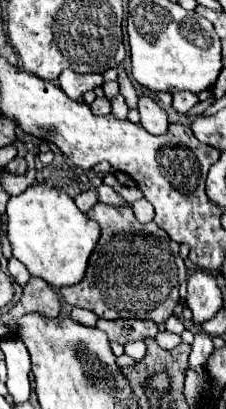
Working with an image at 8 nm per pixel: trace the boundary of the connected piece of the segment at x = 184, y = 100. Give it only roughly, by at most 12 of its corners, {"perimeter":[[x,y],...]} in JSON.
{"perimeter":[[173,92],[173,108],[187,112],[199,102],[193,92]]}

